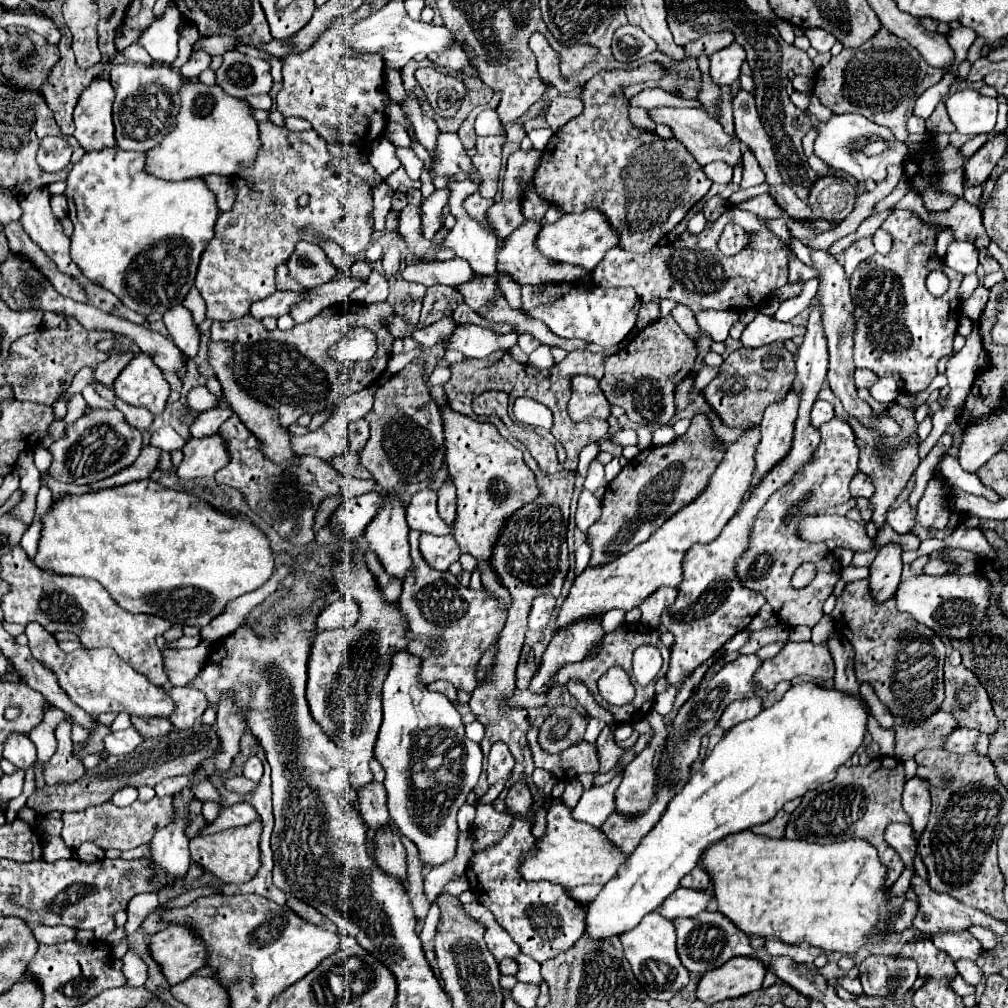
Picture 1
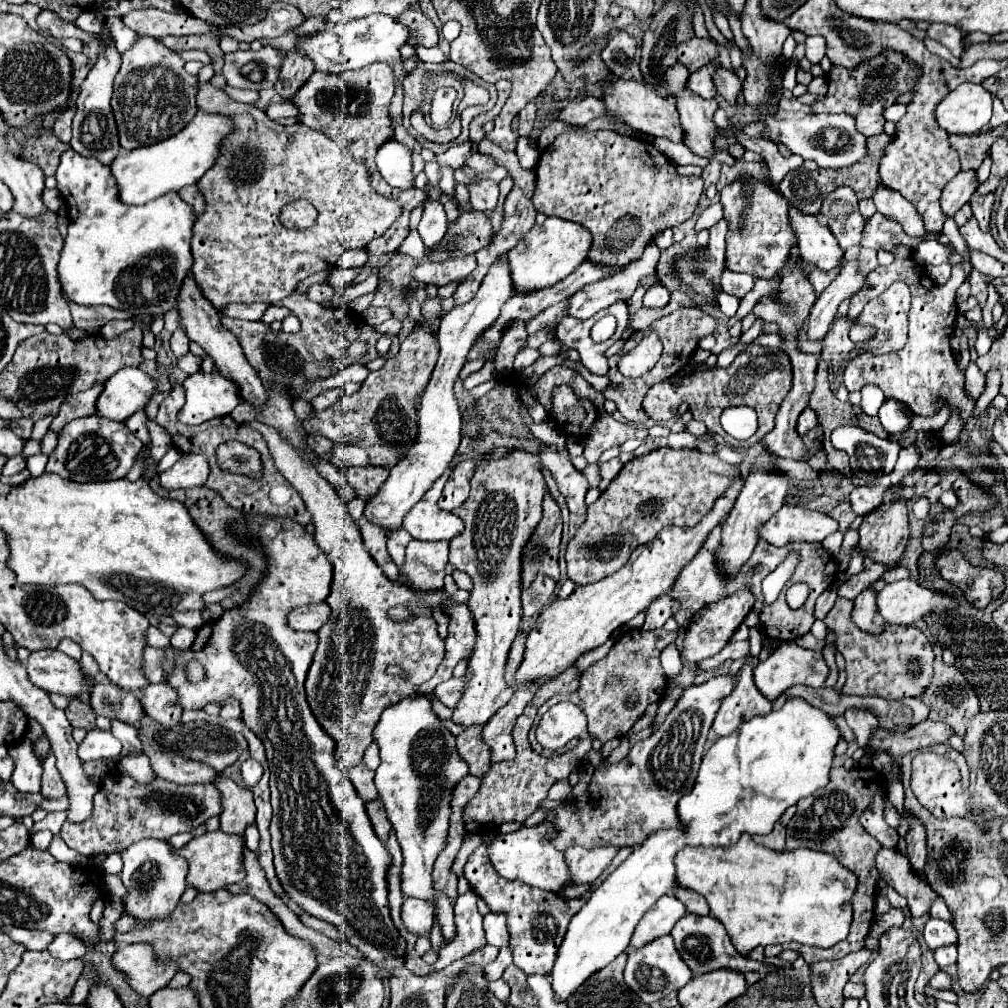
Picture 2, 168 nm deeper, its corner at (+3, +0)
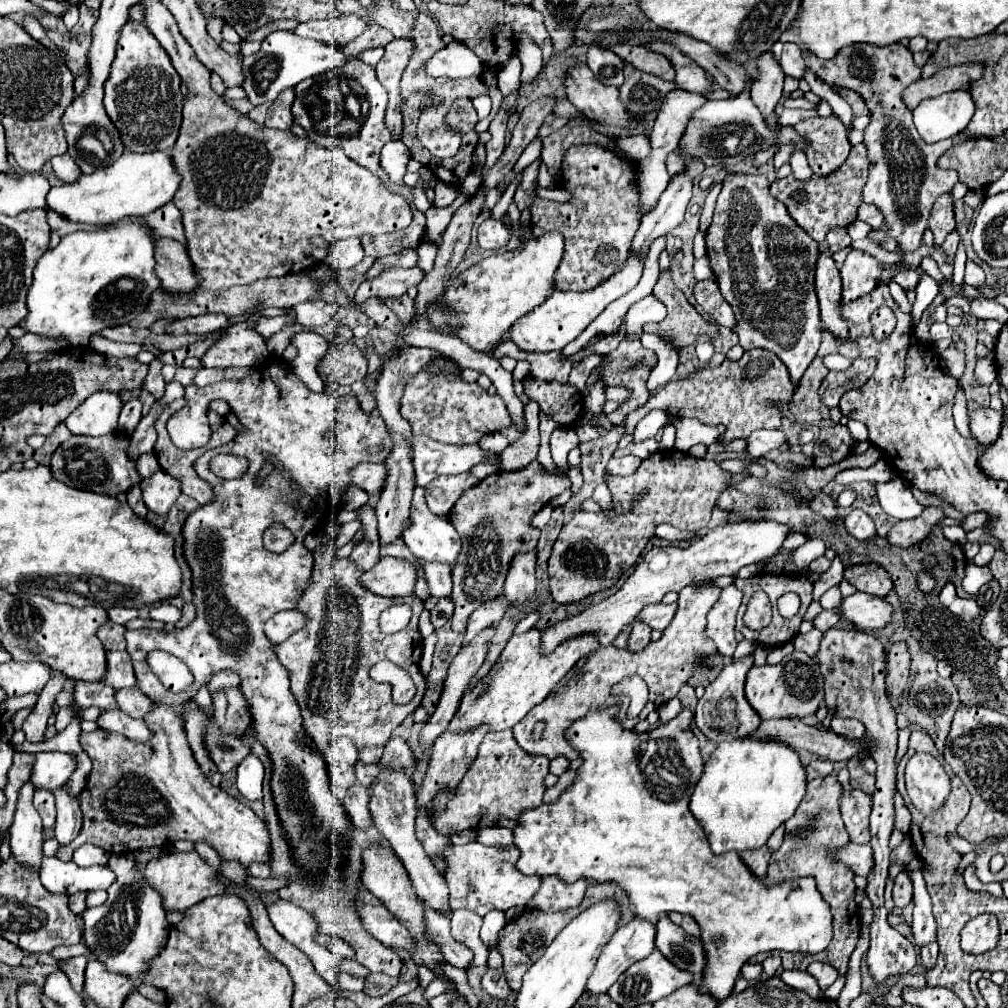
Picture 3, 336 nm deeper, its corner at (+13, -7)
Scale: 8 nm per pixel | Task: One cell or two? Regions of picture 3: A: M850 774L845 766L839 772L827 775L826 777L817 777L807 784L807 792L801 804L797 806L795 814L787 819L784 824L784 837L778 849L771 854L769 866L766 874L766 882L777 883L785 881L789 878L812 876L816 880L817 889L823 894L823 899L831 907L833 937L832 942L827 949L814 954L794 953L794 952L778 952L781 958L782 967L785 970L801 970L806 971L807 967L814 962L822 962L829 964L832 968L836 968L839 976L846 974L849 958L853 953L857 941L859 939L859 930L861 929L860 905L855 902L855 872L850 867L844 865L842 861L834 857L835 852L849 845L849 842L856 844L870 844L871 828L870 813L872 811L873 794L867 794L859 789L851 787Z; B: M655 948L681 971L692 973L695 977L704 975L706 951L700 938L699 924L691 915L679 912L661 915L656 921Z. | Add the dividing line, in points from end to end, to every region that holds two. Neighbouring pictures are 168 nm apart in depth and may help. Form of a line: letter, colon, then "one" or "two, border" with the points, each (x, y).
A: two, border (835, 773), (835, 777), (843, 788), (842, 794), (839, 797), (840, 817), (850, 841)
B: two, border (665, 915), (689, 935), (699, 936)

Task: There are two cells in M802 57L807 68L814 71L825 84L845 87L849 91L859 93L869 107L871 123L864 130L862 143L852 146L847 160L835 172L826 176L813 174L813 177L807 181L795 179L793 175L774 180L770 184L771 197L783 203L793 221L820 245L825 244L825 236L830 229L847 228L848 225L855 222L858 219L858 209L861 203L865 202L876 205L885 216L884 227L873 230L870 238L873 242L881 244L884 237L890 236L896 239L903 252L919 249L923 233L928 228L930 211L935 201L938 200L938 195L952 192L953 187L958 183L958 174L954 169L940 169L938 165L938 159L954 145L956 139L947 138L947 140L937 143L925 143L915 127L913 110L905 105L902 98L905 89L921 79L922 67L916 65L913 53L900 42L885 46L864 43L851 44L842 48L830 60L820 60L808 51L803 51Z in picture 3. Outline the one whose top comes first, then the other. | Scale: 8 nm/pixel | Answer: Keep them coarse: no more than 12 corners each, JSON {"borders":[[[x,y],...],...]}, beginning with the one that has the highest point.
{"borders":[[[908,47],[803,51],[825,84],[870,110],[863,202],[885,225],[873,242],[921,247],[938,195],[958,183],[905,105],[922,77]],[[868,151],[826,176],[774,180],[770,195],[818,242],[858,219]]]}

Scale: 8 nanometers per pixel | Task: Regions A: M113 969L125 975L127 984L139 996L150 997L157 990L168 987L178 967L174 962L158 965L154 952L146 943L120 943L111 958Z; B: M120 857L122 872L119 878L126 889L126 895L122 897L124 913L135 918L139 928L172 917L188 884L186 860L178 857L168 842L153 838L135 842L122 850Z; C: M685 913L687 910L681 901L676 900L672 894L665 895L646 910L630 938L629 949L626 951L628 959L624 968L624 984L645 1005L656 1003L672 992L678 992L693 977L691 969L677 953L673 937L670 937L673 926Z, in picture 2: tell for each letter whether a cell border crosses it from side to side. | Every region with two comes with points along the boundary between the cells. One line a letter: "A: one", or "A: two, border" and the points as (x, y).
A: one
B: one
C: two, border (669, 934), (661, 935), (639, 948), (629, 948)

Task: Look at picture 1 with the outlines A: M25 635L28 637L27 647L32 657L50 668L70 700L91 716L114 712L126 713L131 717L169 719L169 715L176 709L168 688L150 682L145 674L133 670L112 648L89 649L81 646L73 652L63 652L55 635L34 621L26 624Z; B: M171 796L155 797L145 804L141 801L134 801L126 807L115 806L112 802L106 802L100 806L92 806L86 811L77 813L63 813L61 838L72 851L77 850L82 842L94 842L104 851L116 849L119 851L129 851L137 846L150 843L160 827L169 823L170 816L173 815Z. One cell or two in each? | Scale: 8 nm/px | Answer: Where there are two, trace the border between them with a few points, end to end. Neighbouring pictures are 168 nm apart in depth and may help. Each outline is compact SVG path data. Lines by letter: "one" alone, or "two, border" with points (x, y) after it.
A: one
B: one

